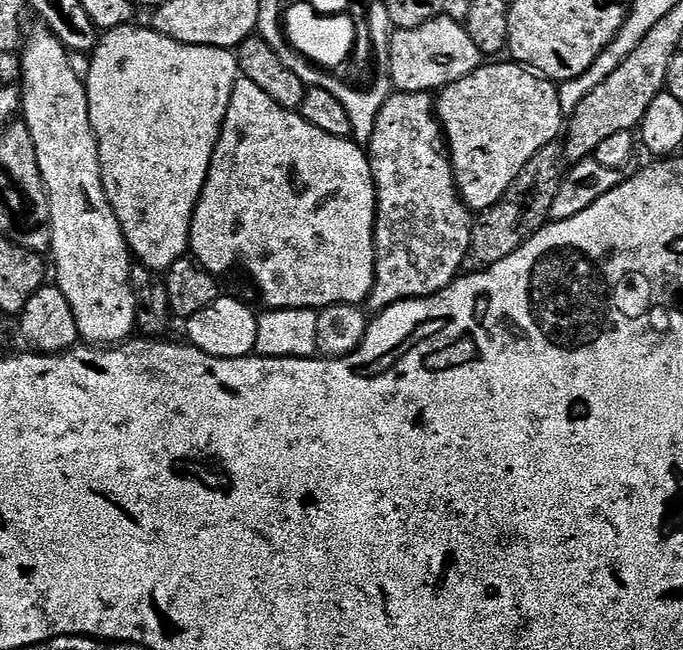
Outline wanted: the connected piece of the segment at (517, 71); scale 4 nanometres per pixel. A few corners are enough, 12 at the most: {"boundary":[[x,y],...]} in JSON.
{"boundary":[[485,62],[439,89],[456,189],[494,206],[566,124],[553,81]]}

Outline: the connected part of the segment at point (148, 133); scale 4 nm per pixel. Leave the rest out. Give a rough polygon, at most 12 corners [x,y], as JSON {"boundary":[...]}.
{"boundary":[[115,28],[86,81],[106,198],[160,274],[190,226],[235,51]]}

